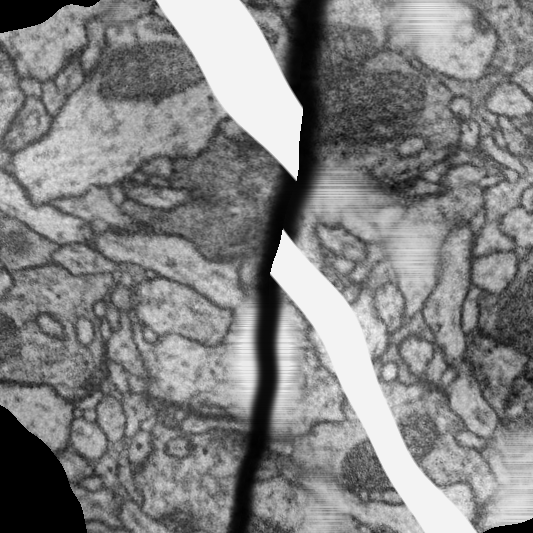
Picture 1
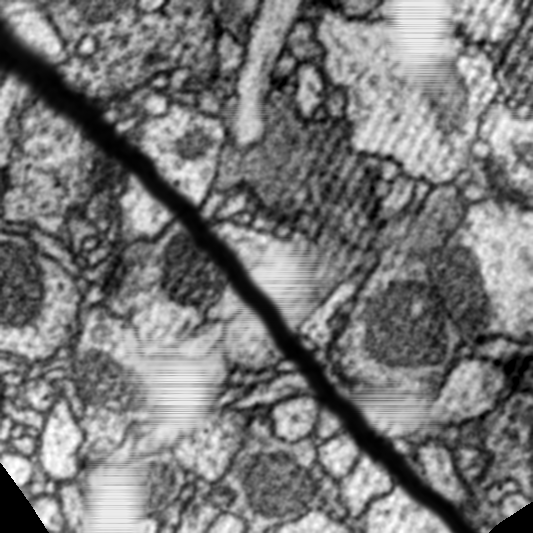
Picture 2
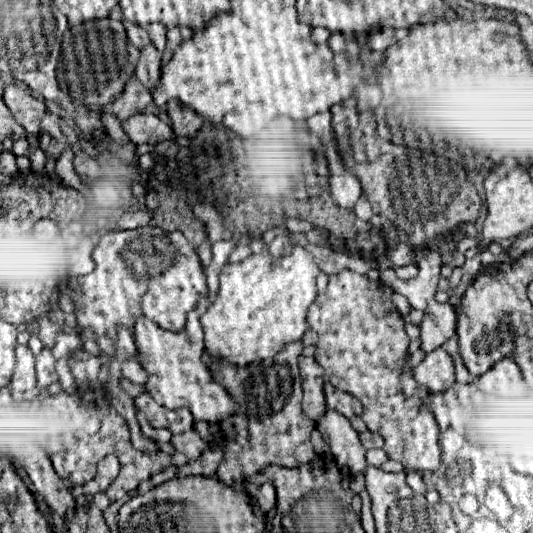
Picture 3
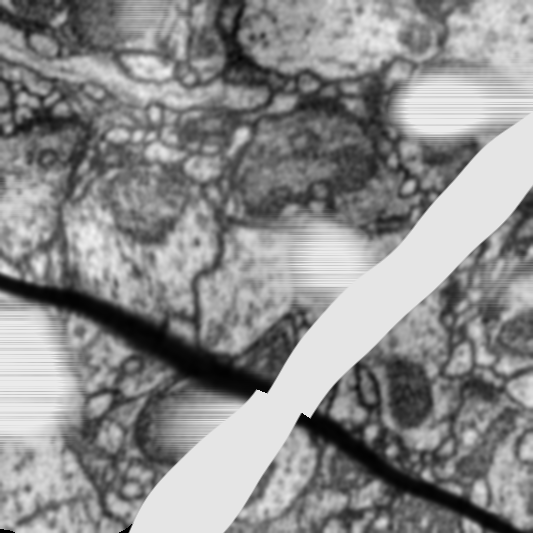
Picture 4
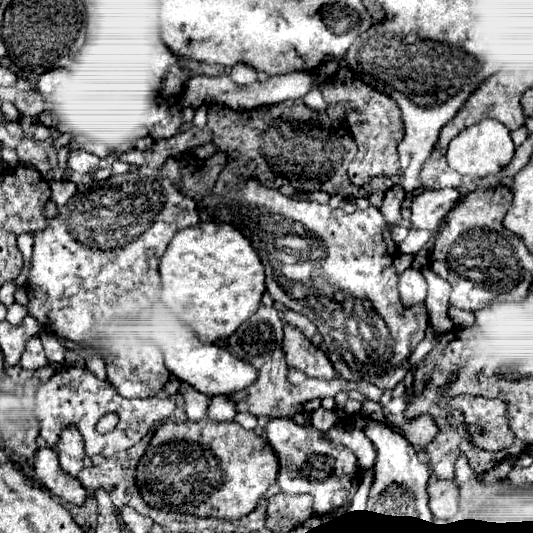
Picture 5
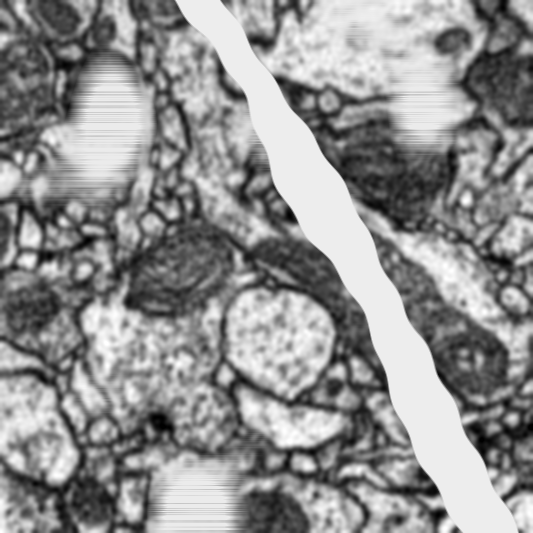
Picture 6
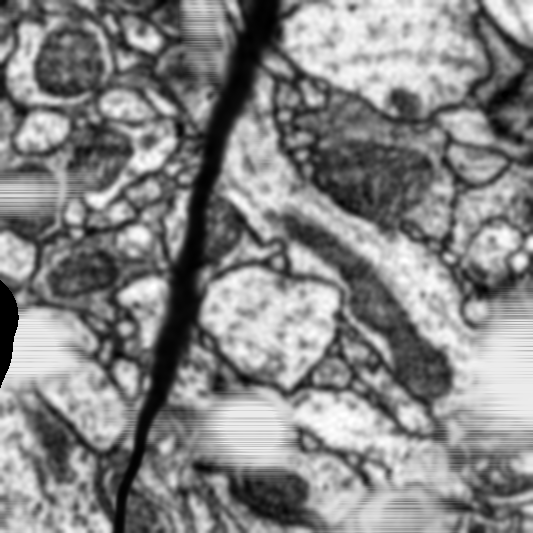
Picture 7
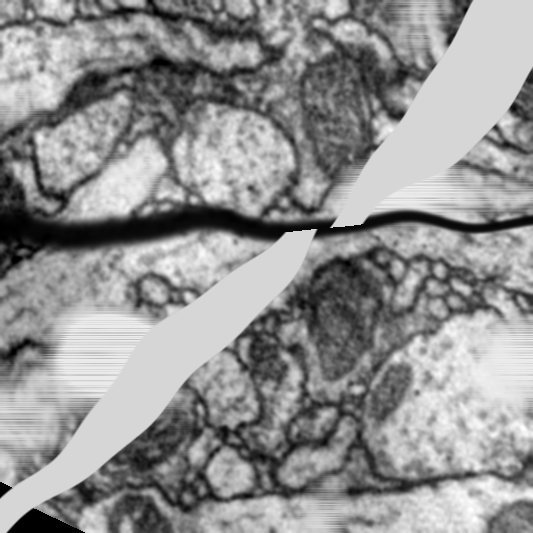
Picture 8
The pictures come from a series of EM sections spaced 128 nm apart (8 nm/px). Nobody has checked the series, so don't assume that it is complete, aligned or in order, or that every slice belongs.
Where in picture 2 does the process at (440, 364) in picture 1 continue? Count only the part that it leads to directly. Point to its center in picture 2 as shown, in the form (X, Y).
(228, 398)

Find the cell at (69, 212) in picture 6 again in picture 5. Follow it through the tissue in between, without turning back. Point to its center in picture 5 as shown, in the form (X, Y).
(10, 134)

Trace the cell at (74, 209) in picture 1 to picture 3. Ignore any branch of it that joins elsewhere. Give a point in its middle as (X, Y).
(136, 97)

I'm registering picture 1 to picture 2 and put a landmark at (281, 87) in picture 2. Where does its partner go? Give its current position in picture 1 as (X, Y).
(121, 218)

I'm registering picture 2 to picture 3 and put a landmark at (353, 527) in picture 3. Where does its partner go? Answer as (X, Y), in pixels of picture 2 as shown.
(123, 433)

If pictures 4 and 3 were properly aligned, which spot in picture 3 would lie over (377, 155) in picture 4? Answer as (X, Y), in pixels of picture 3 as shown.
(362, 198)

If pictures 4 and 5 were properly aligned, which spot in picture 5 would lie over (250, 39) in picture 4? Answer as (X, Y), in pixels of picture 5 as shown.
(172, 44)

